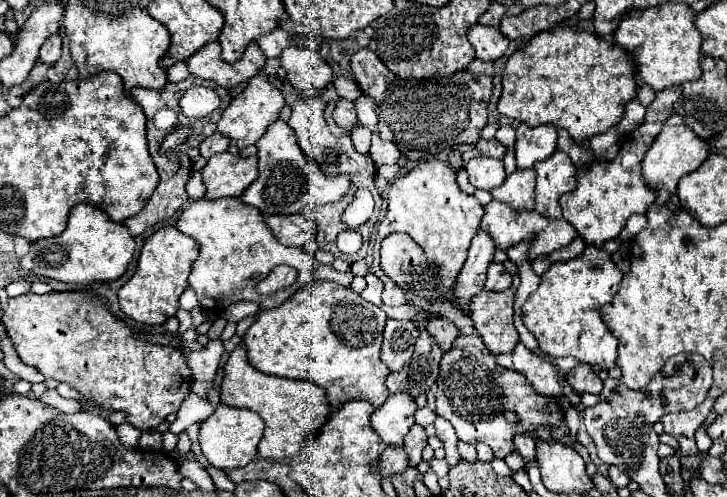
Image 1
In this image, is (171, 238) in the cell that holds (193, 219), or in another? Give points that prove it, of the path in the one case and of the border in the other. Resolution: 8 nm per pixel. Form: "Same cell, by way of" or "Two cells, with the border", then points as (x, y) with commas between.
Two cells, with the border (175, 227), (182, 234), (194, 238), (198, 243), (199, 254), (191, 267), (188, 278), (189, 285)

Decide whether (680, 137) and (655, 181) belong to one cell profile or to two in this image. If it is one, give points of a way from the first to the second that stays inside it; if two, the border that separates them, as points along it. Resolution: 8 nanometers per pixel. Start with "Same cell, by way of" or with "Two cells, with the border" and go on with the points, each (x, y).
Same cell, by way of (669, 159)

